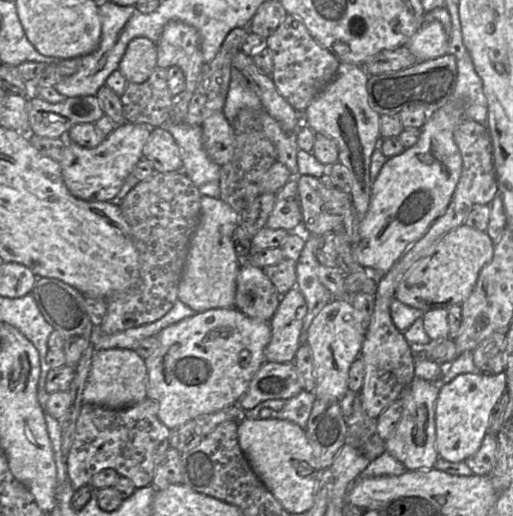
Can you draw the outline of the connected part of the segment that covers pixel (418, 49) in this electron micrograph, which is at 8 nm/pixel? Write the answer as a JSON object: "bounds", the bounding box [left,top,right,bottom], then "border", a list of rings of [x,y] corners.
{"bounds":[406,20,449,63],"border":[[[434,20],[423,23],[406,47],[416,58],[417,63],[421,63],[447,54],[449,38],[442,24]]]}

